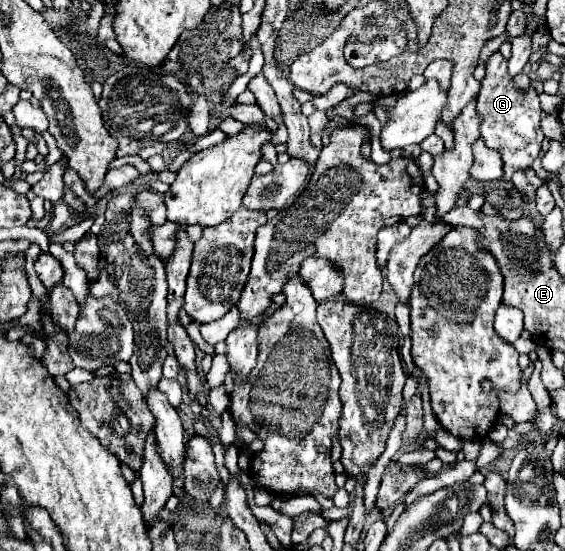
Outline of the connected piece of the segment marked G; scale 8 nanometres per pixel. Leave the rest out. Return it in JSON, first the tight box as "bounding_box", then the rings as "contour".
{"bounding_box":[477,52,543,178],"contour":[[[495,52],[485,64],[487,74],[481,80],[481,90],[477,96],[479,114],[483,116],[481,136],[485,144],[497,150],[505,164],[505,178],[511,178],[515,170],[527,170],[539,156],[543,132],[541,132],[541,104],[533,88],[517,88],[507,72],[507,60]]]}

